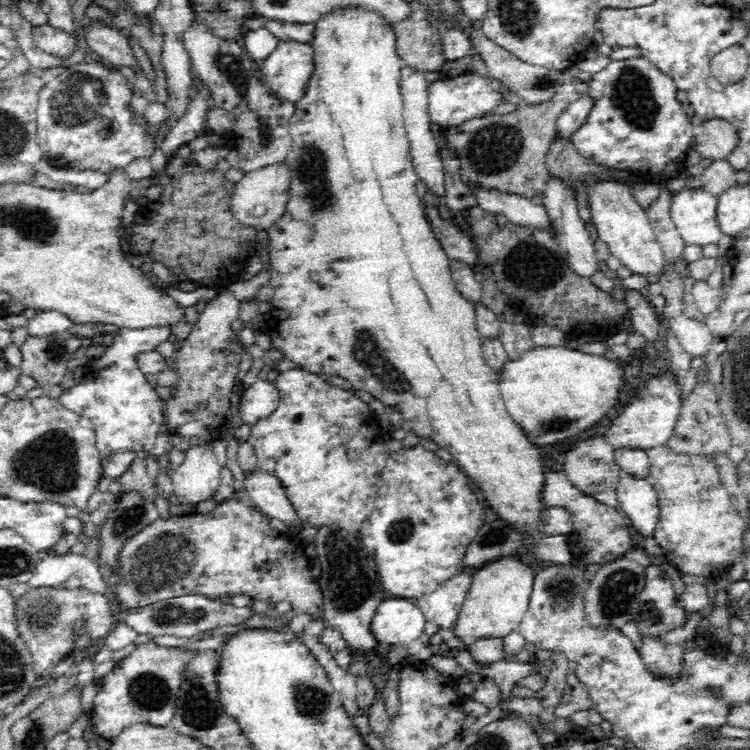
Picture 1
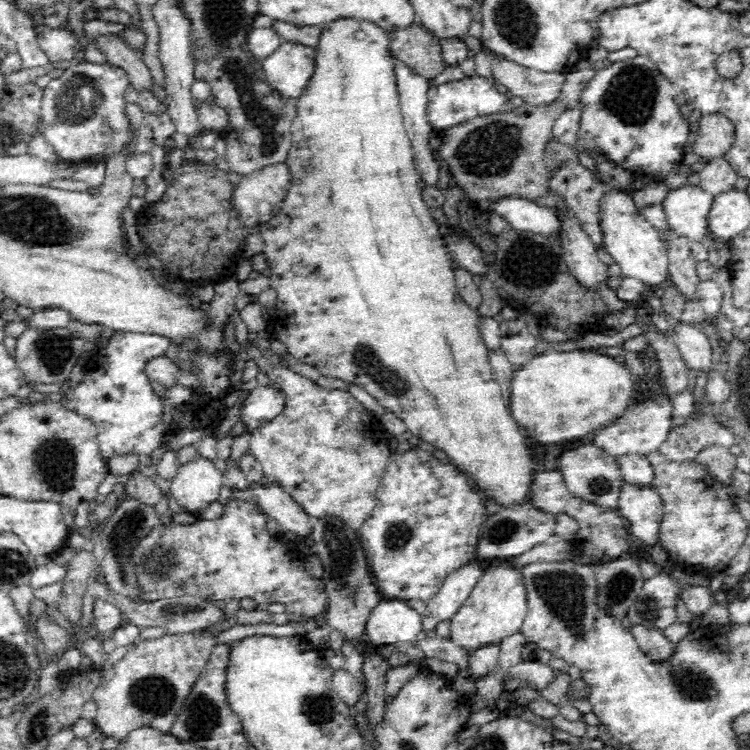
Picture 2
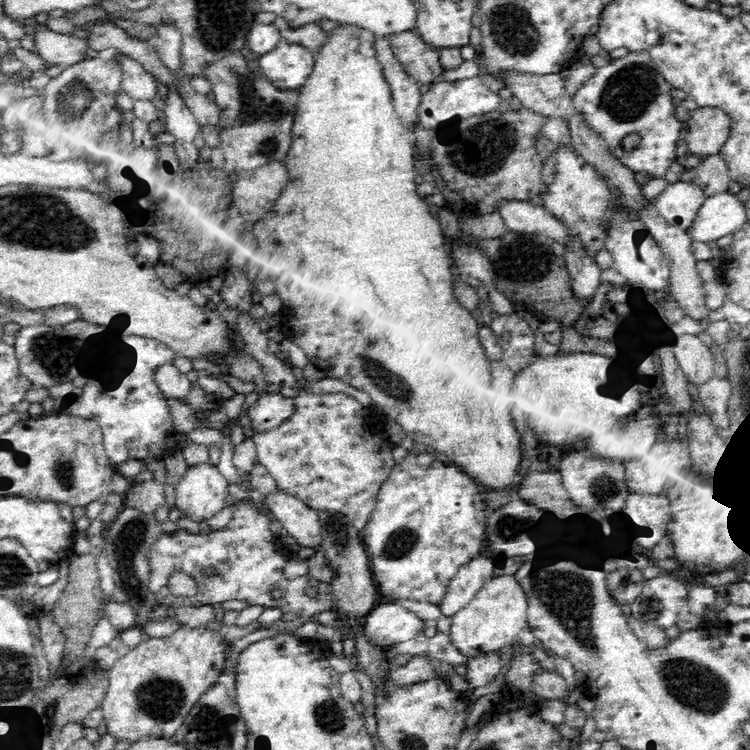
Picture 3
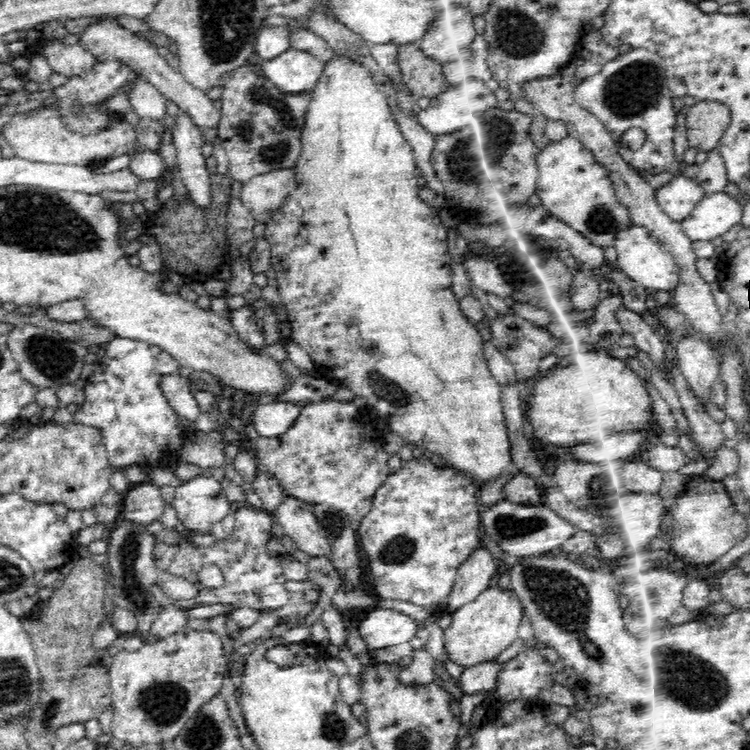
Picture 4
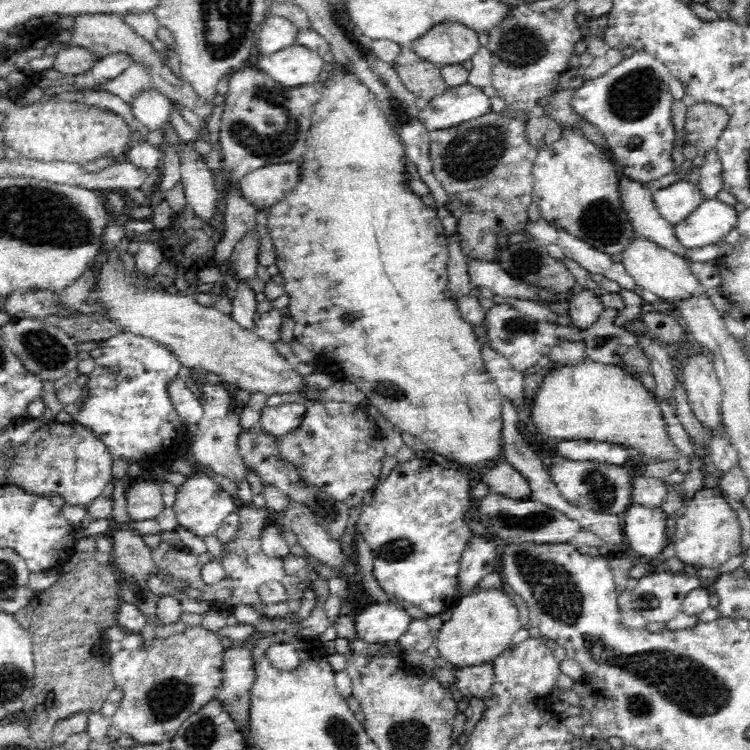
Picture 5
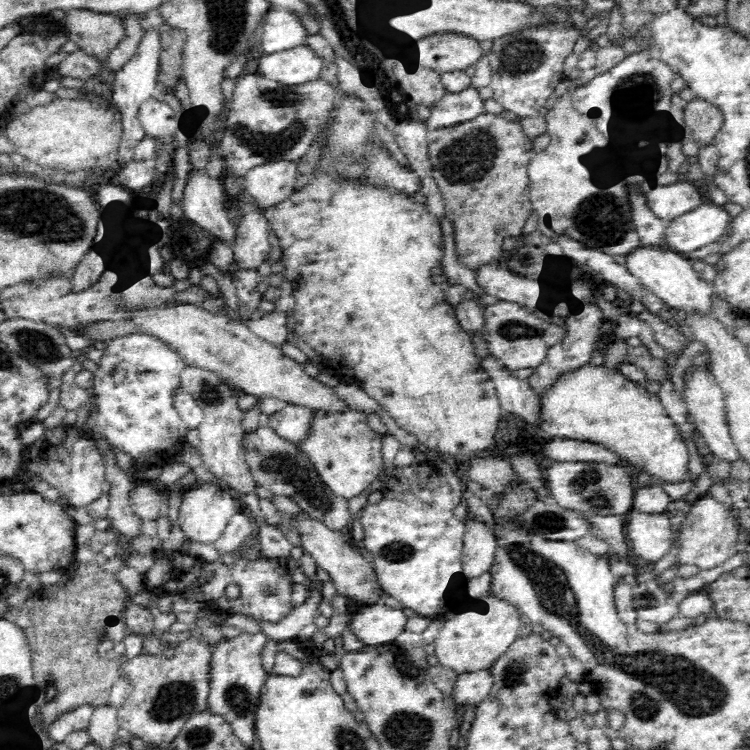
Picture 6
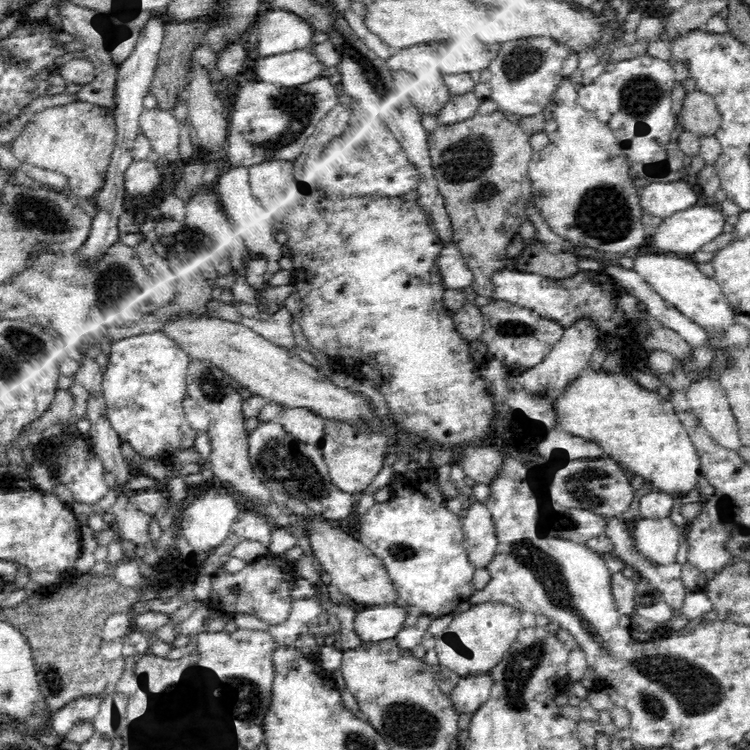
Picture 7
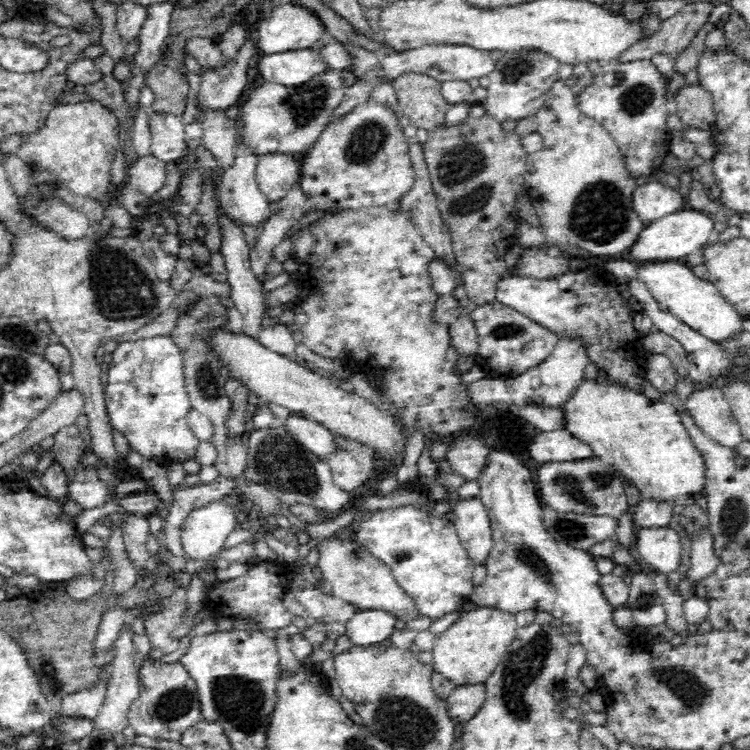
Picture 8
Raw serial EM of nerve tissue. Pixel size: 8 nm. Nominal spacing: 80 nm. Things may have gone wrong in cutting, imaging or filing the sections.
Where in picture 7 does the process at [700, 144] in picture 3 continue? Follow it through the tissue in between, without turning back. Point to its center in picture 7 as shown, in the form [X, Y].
[700, 115]

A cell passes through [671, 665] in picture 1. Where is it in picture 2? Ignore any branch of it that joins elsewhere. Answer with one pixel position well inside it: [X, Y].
[653, 643]

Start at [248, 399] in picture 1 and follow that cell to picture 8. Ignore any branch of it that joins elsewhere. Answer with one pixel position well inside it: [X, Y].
[310, 434]

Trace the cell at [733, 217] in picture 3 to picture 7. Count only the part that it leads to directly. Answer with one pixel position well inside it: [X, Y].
[685, 233]

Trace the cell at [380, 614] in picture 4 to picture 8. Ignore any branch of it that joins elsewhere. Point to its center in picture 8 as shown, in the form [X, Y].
[368, 628]

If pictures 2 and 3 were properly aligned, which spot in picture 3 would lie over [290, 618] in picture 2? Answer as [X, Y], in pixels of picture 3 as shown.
[293, 620]

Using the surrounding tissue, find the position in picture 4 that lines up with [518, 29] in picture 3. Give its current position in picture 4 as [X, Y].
[520, 26]

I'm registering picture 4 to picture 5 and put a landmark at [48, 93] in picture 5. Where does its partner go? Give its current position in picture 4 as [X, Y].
[49, 98]

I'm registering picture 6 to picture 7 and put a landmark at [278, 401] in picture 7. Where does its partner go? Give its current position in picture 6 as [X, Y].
[275, 403]

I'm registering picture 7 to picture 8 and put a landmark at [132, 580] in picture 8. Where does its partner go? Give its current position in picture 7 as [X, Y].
[135, 578]

